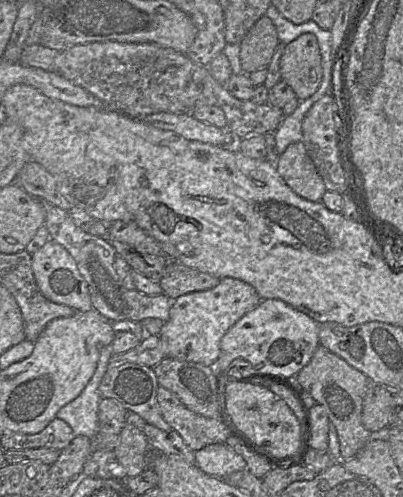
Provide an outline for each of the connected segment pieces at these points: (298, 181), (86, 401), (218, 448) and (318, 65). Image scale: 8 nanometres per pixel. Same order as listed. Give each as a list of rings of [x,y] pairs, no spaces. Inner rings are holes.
[[[302,141],[291,143],[273,164],[295,194],[308,201],[321,201],[326,187]]]
[[[111,346],[105,347],[100,353],[95,373],[86,387],[78,397],[57,412],[56,417],[71,427],[74,436],[93,438],[98,433],[98,408],[102,399],[98,387],[112,360]]]
[[[226,443],[211,444],[194,452],[195,464],[205,474],[226,479],[229,475],[246,469],[242,456]]]
[[[304,33],[286,44],[280,58],[281,79],[295,92],[300,101],[311,97],[323,77],[322,57],[317,37]]]

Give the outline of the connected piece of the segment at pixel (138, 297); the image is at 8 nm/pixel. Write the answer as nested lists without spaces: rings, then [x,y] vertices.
[[[41,201],[45,211],[44,226],[50,238],[64,247],[75,260],[78,270],[89,286],[92,307],[111,322],[131,320],[142,322],[148,318],[158,318],[166,322],[173,301],[165,294],[145,295],[138,290],[128,290],[122,284],[114,263],[117,257],[108,238],[93,236],[77,227],[68,211],[62,210],[47,201]]]

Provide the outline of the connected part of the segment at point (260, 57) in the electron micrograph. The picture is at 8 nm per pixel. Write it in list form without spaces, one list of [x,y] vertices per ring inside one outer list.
[[[266,15],[260,17],[239,44],[243,73],[268,69],[279,42],[272,20]]]

